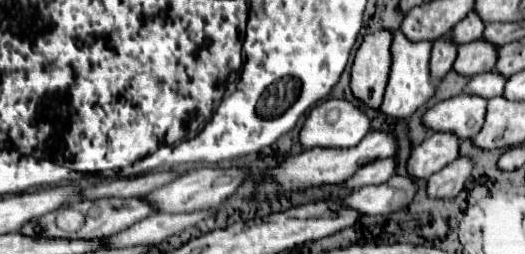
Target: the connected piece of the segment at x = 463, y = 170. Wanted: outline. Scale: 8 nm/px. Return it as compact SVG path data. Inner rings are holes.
M461 155L449 165L445 165L441 171L433 173L427 181L427 193L435 199L453 199L469 179L471 171L475 167L475 161L469 155Z

